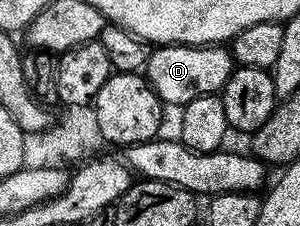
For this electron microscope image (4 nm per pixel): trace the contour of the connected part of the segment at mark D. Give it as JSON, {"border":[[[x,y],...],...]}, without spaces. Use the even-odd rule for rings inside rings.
{"border":[[[169,45],[154,48],[146,60],[145,77],[157,97],[169,106],[183,107],[202,95],[218,94],[233,73],[232,52],[221,45]]]}

